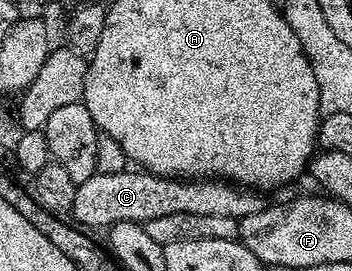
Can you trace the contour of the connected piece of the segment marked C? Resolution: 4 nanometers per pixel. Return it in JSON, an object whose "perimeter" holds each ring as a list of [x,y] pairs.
{"perimeter":[[[129,168],[109,174],[96,173],[90,176],[90,180],[77,185],[71,217],[84,228],[107,228],[119,222],[143,224],[158,220],[161,216],[174,216],[178,212],[186,212],[190,216],[230,216],[239,220],[264,210],[265,199],[260,199],[263,197],[252,196],[256,198],[248,198],[244,202],[243,189],[223,190],[222,187],[211,186],[208,182],[211,181],[166,178],[140,168]]]}

